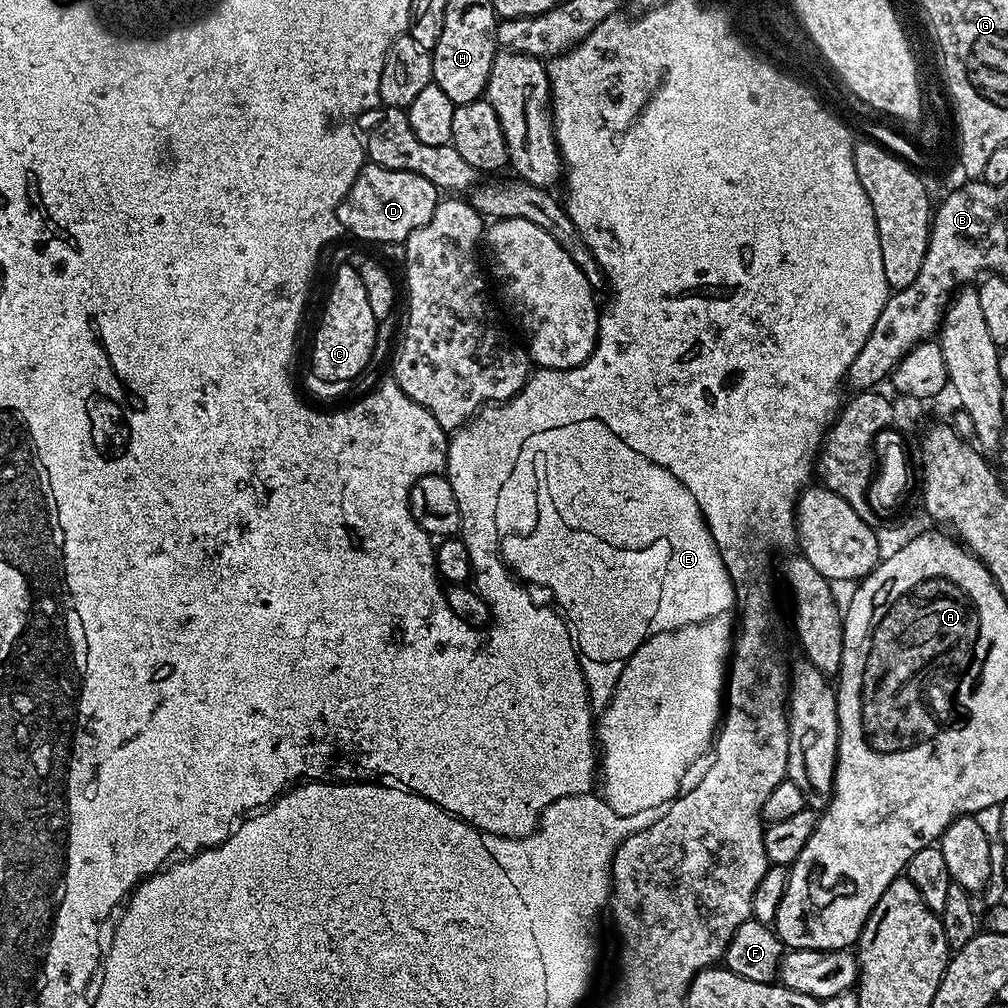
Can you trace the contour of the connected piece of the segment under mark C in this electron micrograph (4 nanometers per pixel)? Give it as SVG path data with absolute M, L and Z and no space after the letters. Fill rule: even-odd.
M344 264L332 276L320 325L312 336L312 372L328 384L355 381L369 371L378 339L376 319L360 277L359 267Z

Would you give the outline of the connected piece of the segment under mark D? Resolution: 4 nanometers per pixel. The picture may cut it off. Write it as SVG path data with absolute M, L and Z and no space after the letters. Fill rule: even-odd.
M365 163L363 170L354 178L354 186L346 194L346 198L338 206L336 213L340 219L340 227L345 233L357 236L360 240L369 240L372 244L396 244L407 240L409 234L418 230L418 226L426 226L434 214L434 206L438 199L438 190L422 174L410 174L406 170L386 170L386 166Z

